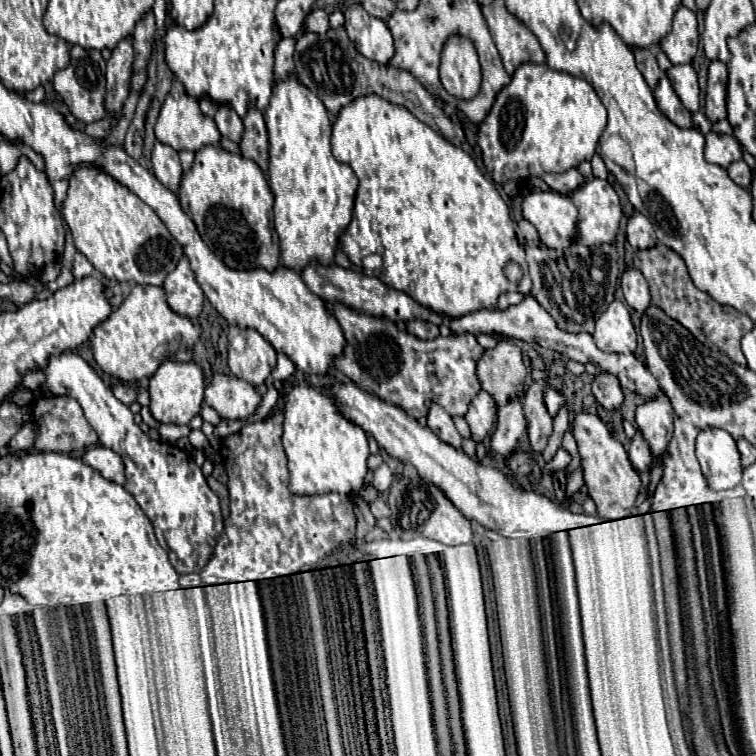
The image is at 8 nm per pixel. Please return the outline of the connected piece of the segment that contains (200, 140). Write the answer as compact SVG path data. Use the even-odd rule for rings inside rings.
M183 94L181 98L167 96L155 124L155 136L159 142L173 146L175 150L193 150L213 144L219 146L221 134L215 120L199 110L197 98Z

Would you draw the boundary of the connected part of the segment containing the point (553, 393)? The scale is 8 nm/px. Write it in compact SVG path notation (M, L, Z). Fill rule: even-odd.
M549 388L549 396L545 396L545 404L547 404L547 408L549 408L549 414L551 414L551 416L557 416L559 408L565 404L565 398L563 398L557 390Z

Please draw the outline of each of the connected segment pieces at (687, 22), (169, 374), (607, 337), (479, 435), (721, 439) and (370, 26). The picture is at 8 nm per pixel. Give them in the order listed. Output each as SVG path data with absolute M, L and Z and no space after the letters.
M679 6L673 16L673 30L661 40L661 48L673 64L689 64L697 54L697 46L699 32L695 12Z
M165 360L157 368L157 372L149 378L149 396L151 396L149 410L151 410L151 416L159 424L189 424L189 420L193 416L197 416L201 410L203 390L205 390L205 380L203 380L203 372L197 364Z
M613 300L609 308L597 320L593 332L595 344L603 352L633 352L637 346L637 334L629 316L629 310L623 302Z
M481 390L473 398L473 404L469 406L469 412L465 414L465 420L471 428L471 440L475 440L475 442L485 440L485 436L495 426L495 414L497 414L495 400L485 390Z
M719 428L701 430L697 436L697 458L711 490L729 490L741 482L741 458L729 432Z
M353 4L345 10L345 30L355 48L369 60L387 64L393 56L393 36L383 20L369 16L363 6Z

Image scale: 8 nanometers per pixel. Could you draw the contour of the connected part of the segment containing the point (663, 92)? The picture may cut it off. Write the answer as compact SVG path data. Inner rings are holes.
M667 78L659 80L659 84L657 84L657 88L653 90L653 94L655 94L657 106L661 108L661 112L663 112L673 124L677 124L679 128L693 128L691 112L681 104L679 96L675 94L675 90L671 88L671 84L669 84Z

